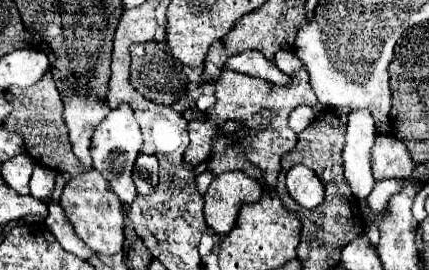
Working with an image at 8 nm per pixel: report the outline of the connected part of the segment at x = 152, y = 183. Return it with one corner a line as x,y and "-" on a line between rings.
139,154
135,166
133,166
133,182
137,186
139,196
147,196
157,186
157,158
149,154

